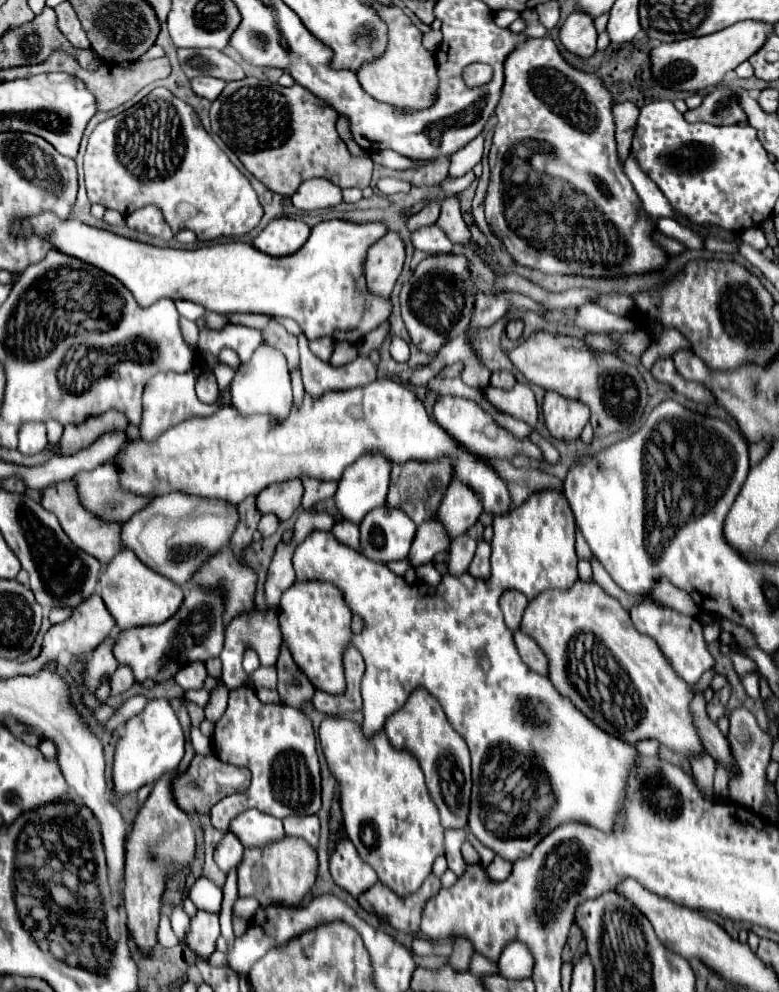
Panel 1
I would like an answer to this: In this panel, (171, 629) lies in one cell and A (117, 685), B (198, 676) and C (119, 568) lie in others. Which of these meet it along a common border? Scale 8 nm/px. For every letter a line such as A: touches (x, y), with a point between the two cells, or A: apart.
A: touches (131, 668)
B: touches (187, 663)
C: touches (155, 623)

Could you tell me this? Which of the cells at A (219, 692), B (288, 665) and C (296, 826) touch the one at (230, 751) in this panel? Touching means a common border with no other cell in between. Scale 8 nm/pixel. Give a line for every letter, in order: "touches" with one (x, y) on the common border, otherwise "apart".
A: touches (225, 709)
B: touches (290, 705)
C: touches (299, 814)

